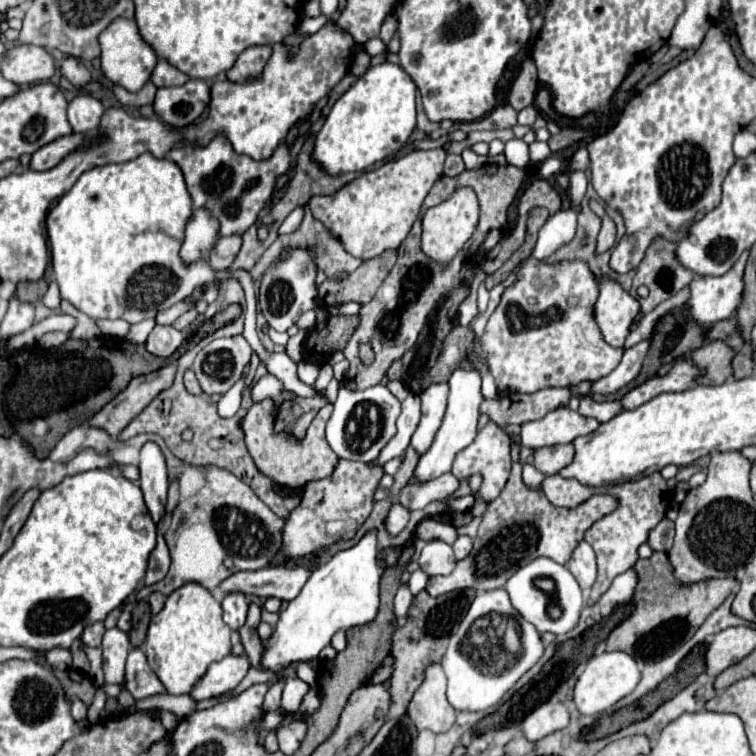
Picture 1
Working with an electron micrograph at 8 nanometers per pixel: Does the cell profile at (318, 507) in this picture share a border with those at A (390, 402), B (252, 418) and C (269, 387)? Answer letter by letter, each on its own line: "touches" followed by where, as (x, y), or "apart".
A: touches (356, 460)
B: touches (321, 478)
C: apart

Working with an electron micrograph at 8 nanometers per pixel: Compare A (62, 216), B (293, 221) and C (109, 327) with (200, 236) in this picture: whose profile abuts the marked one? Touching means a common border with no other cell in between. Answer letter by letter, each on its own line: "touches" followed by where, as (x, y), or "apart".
A: touches (183, 242)
B: apart
C: apart

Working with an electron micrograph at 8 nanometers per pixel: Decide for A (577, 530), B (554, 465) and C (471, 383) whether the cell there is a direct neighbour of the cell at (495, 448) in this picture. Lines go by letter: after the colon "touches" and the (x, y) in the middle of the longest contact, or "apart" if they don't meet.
A: touches (509, 472)
B: apart
C: touches (461, 450)

